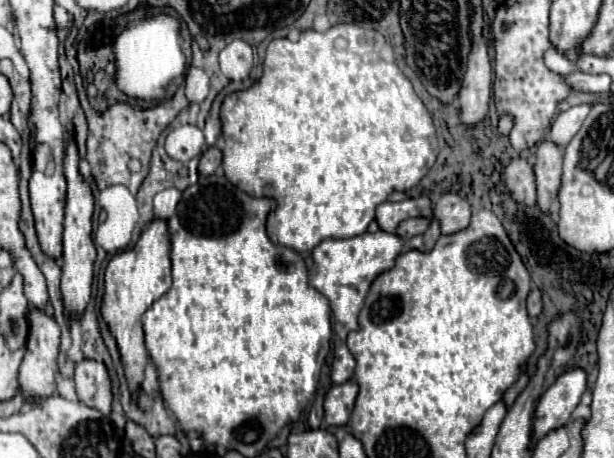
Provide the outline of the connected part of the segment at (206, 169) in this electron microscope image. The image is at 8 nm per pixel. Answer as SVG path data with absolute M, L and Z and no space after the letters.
M208 148L202 158L200 158L200 164L198 164L198 174L202 176L210 176L214 174L214 170L222 164L222 152L218 148Z

